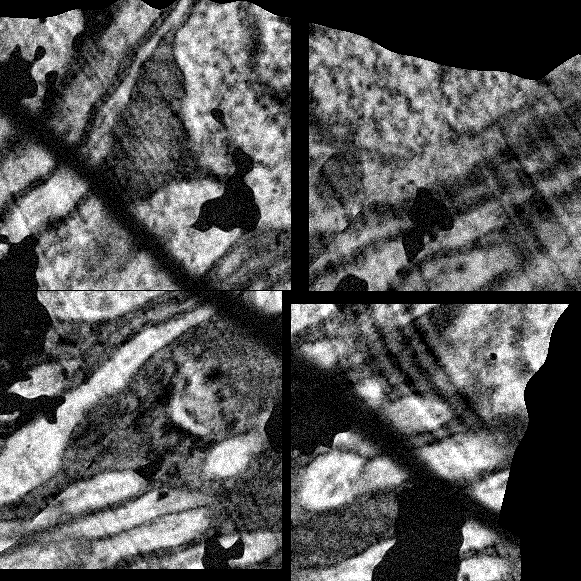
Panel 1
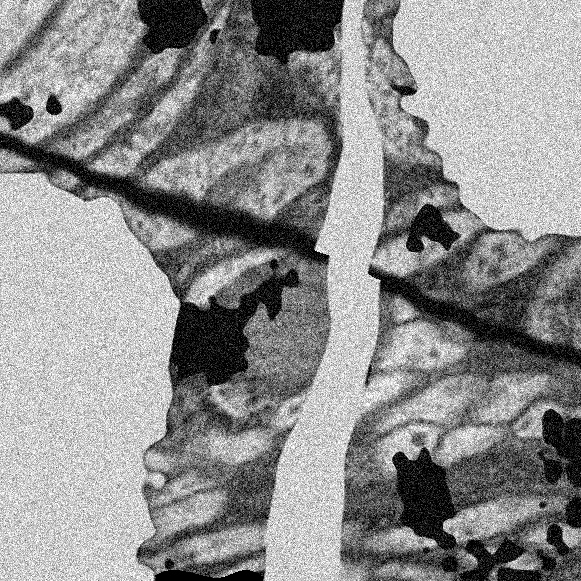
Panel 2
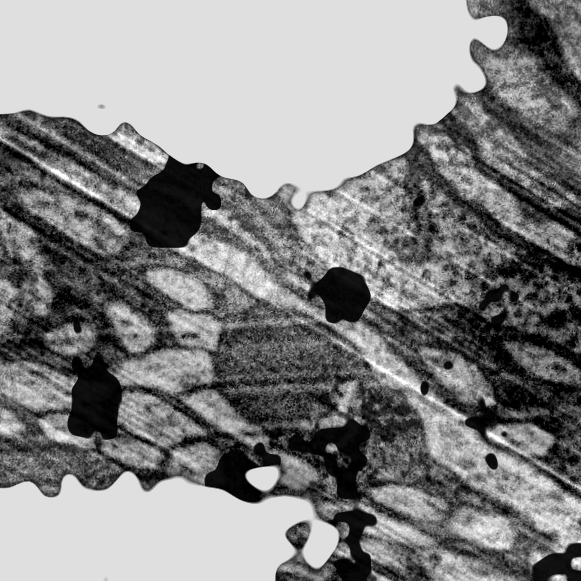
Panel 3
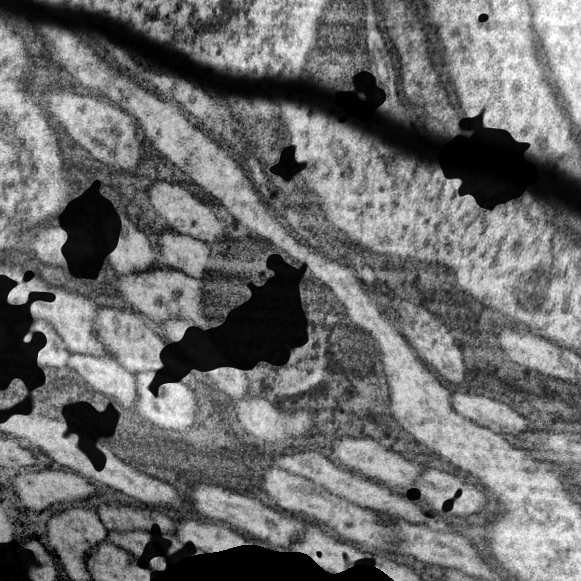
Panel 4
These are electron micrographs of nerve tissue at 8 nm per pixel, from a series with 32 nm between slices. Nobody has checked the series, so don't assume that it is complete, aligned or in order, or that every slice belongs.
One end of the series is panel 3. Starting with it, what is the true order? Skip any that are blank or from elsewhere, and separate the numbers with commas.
3, 1, 4, 2

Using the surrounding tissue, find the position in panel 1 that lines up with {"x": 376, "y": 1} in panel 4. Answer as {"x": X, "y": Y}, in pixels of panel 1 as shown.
{"x": 131, "y": 59}

